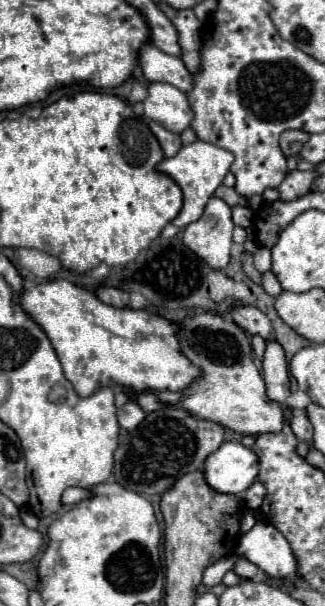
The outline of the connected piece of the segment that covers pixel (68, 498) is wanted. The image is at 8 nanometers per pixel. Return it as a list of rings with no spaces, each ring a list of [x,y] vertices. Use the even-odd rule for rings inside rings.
[[[71,487],[71,489],[67,489],[67,491],[63,493],[63,503],[65,503],[65,505],[75,505],[75,503],[79,503],[79,501],[83,501],[83,499],[91,499],[91,497],[93,497],[91,491],[87,491],[87,489],[83,489],[83,487]]]

